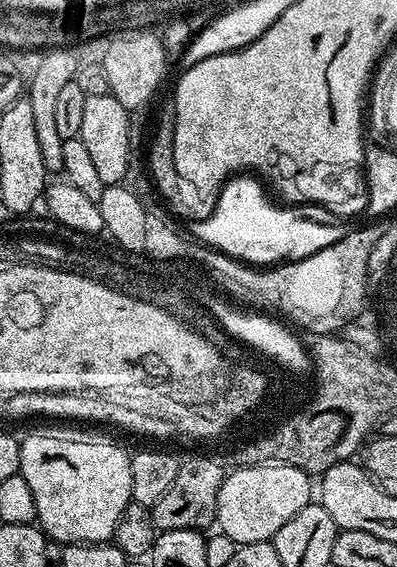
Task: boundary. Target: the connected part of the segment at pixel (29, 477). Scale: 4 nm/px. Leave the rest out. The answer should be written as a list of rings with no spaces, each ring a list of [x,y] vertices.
[[[29,435],[21,439],[21,470],[19,474],[23,481],[31,489],[32,496],[35,497],[35,509],[37,510],[36,522],[42,531],[54,544],[68,545],[70,543],[108,543],[112,540],[115,529],[119,525],[119,517],[123,517],[123,509],[133,498],[131,493],[131,455],[124,451],[117,443],[92,443],[89,439],[68,439],[65,435]]]

